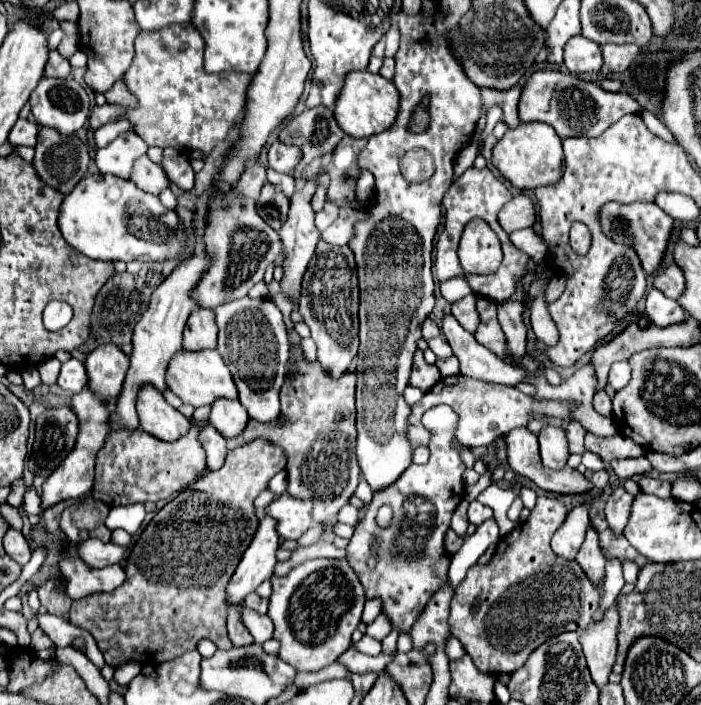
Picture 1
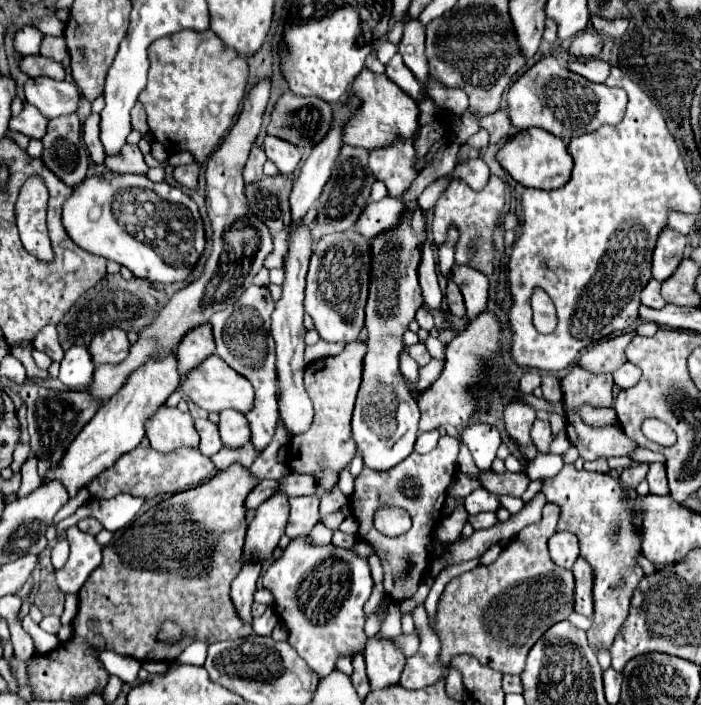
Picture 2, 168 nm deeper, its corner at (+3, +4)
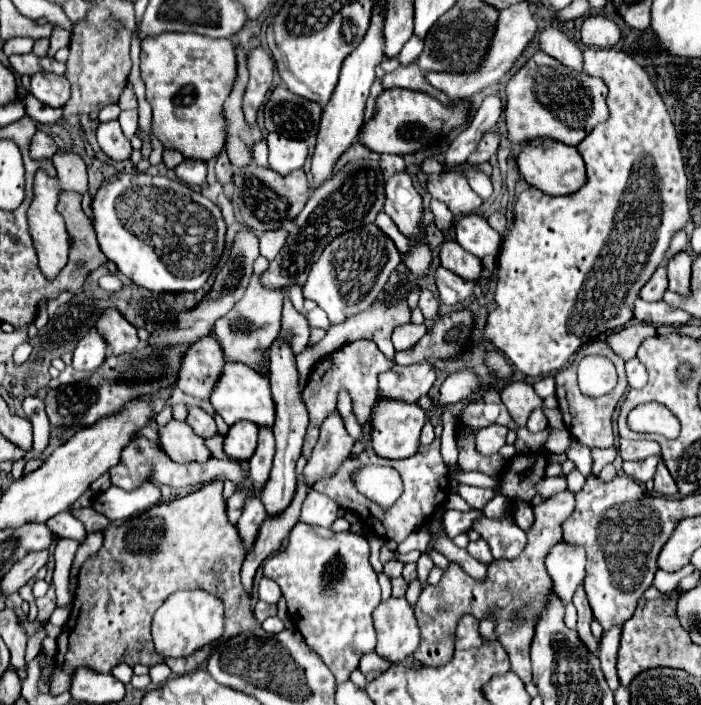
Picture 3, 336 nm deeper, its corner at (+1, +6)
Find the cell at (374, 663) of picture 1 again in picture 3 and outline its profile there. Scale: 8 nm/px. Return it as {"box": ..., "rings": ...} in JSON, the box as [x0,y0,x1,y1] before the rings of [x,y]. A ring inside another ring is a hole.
{"box":[414,490,574,682],"rings":[[[564,490],[540,506],[534,506],[534,526],[528,530],[528,544],[524,552],[514,560],[494,560],[488,566],[486,582],[478,582],[468,576],[456,562],[450,562],[442,580],[436,586],[426,586],[416,602],[416,618],[422,632],[420,646],[414,652],[414,660],[426,666],[444,666],[454,654],[456,624],[464,614],[472,614],[478,620],[492,616],[498,620],[498,640],[510,656],[510,670],[520,676],[522,682],[532,680],[530,670],[530,642],[534,638],[536,618],[542,612],[546,594],[552,592],[552,580],[544,568],[546,552],[562,540],[562,522],[574,510],[574,494]]]}

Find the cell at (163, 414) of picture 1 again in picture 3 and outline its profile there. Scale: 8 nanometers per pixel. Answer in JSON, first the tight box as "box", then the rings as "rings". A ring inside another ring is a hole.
{"box":[158,420,212,462],"rings":[[[172,420],[168,426],[162,426],[158,432],[166,454],[174,462],[206,462],[212,458],[210,450],[204,444],[204,438],[200,438],[184,422]]]}

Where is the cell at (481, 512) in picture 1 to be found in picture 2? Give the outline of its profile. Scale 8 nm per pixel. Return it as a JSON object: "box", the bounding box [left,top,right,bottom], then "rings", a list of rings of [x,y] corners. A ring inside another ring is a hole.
{"box":[464,488,500,516],"rings":[[[484,488],[474,490],[474,492],[466,498],[466,502],[464,502],[464,508],[466,508],[466,512],[468,512],[470,516],[480,514],[480,512],[488,512],[488,510],[496,510],[498,506],[500,506],[498,498],[496,498],[494,494],[490,494],[488,490],[484,490]]]}

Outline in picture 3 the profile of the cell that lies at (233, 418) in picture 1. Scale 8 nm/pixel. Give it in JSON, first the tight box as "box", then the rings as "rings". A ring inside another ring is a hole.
{"box":[224,422,258,462],"rings":[[[236,422],[228,436],[224,438],[224,452],[228,458],[238,460],[238,462],[248,462],[250,456],[256,450],[256,440],[258,440],[258,426],[250,422]]]}

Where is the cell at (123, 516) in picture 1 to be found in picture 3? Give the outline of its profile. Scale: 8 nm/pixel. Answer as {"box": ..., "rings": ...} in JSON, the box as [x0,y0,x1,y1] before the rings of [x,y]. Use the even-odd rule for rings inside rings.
{"box":[92,482,160,522],"rings":[[[146,482],[136,490],[124,490],[118,486],[110,486],[108,490],[100,492],[92,506],[96,512],[102,512],[110,522],[128,520],[134,514],[146,512],[148,508],[160,502],[160,486],[154,482]]]}

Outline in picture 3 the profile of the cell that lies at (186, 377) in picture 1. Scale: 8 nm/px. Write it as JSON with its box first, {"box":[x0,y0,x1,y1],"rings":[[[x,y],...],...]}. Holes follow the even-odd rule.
{"box":[210,364,276,428],"rings":[[[226,364],[224,372],[222,372],[212,396],[210,396],[210,402],[228,426],[236,424],[240,420],[250,420],[250,422],[254,422],[258,426],[266,426],[266,428],[274,426],[276,406],[272,400],[270,382],[266,376],[254,372],[252,368],[248,368],[244,364]]]}

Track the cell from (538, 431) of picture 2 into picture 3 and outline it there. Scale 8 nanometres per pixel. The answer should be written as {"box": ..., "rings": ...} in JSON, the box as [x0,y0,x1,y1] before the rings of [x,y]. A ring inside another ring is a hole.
{"box":[528,408,548,432],"rings":[[[536,408],[532,414],[530,414],[530,418],[528,418],[528,430],[530,432],[540,432],[540,430],[546,430],[546,426],[548,426],[548,420],[546,420],[546,416],[544,416],[544,412],[542,412],[542,408]]]}

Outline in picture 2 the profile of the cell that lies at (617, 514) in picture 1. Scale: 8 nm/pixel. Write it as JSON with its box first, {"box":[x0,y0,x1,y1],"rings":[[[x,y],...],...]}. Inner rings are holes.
{"box":[620,464,648,488],"rings":[[[636,464],[636,466],[624,468],[624,472],[620,474],[620,482],[624,484],[624,488],[636,488],[640,480],[646,476],[646,472],[648,472],[648,464]]]}

